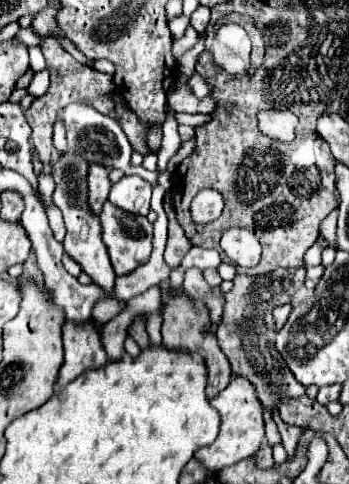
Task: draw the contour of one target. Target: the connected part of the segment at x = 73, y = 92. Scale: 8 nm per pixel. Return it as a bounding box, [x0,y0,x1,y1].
[25,40,115,166]

